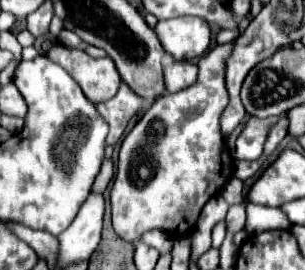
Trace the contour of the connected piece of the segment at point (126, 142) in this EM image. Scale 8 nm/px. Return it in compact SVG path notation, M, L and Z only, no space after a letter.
M231 43L205 53L199 59L195 85L159 97L123 139L111 187L113 229L121 239L139 241L143 231L155 227L171 237L193 231L205 201L231 179L233 159L225 149L219 121L229 101L225 89L225 57L229 51Z

